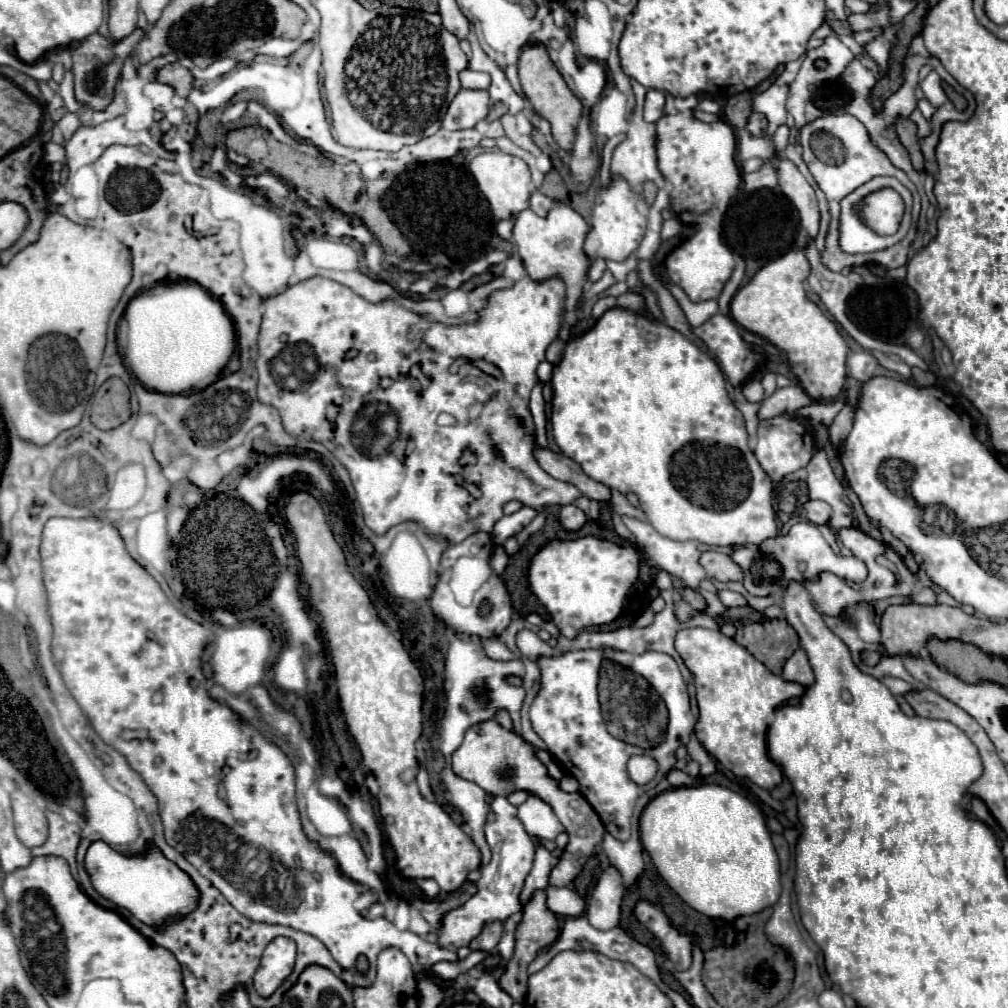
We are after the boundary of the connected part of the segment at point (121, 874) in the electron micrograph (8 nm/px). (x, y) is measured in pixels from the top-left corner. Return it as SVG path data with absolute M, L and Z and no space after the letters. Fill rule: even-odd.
M93 841L85 853L85 869L93 889L103 899L127 909L135 919L149 927L159 927L159 923L171 919L171 915L187 915L187 911L195 911L195 895L199 895L195 883L191 883L191 877L175 867L175 863L171 863L155 845L143 855L129 857L107 847L103 841Z

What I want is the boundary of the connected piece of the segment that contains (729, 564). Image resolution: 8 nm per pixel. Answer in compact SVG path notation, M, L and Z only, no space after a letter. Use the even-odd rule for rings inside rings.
M707 551L701 555L701 565L707 569L707 575L717 581L743 581L743 569L727 553Z

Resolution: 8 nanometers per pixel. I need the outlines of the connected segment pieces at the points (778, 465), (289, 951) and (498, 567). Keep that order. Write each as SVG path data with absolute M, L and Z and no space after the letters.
M781 415L773 417L767 421L759 423L757 429L757 447L755 447L755 457L759 459L761 467L767 471L767 475L777 483L785 475L805 467L813 455L813 437L809 433L809 427L803 419L791 417L791 415Z
M287 937L273 939L261 959L261 965L253 977L253 985L259 995L271 995L281 981L291 973L295 963L295 943Z
M497 545L495 549L493 549L493 555L491 555L491 567L495 569L495 573L503 573L503 569L507 567L507 561L509 561L509 557L507 557L507 553L505 553L505 549L501 547L501 545Z

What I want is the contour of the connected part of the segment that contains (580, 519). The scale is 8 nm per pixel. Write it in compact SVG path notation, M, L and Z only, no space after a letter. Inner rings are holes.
M565 505L561 509L561 515L559 515L559 521L561 521L561 527L567 529L567 531L573 531L573 529L579 529L583 523L585 523L585 513L577 507L577 505Z

